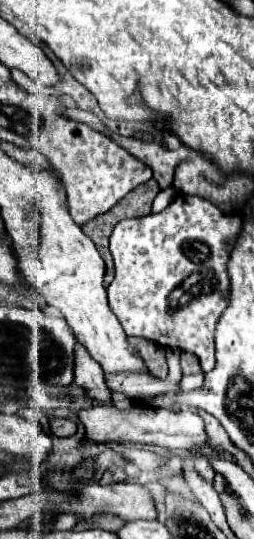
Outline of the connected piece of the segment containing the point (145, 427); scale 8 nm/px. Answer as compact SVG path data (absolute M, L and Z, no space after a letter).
M95 405L89 409L79 409L77 417L85 427L85 437L81 439L81 447L93 443L109 443L109 441L149 443L161 447L203 447L209 441L205 431L205 421L191 409L175 413L167 409L143 409L143 407L119 409L115 405L111 407Z

